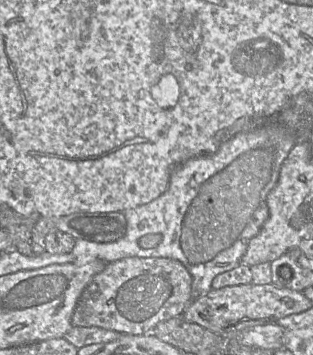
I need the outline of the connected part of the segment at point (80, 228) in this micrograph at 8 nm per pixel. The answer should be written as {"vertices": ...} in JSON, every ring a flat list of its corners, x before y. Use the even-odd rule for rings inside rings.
{"vertices":[[122,211,75,212,55,219,55,229,74,239,113,242,126,233,127,221]]}

